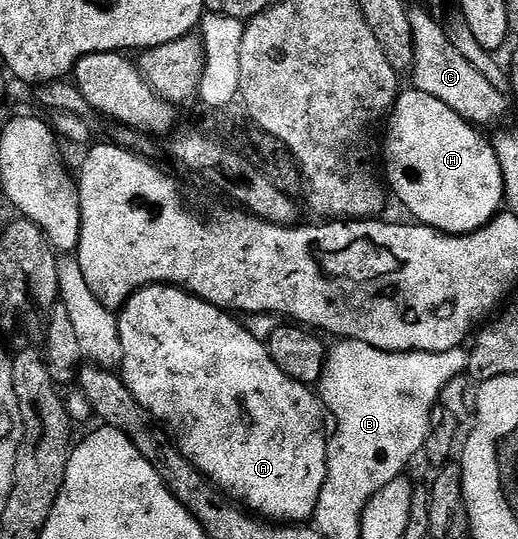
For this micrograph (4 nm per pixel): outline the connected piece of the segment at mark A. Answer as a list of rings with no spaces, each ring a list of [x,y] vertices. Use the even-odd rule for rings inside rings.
[[[145,285],[129,299],[123,309],[119,310],[118,320],[122,343],[119,376],[131,391],[132,397],[138,399],[138,403],[152,414],[153,421],[162,426],[163,432],[170,438],[176,450],[197,471],[203,473],[217,489],[231,495],[237,502],[243,503],[253,514],[276,523],[307,522],[315,514],[318,499],[322,495],[322,487],[328,478],[326,410],[319,396],[309,386],[290,379],[290,375],[286,375],[286,371],[282,371],[282,367],[278,367],[278,363],[270,359],[267,344],[261,338],[259,341],[246,326],[239,325],[236,322],[239,320],[233,314],[206,303],[193,293],[187,293],[185,289],[177,289],[175,285]]]

